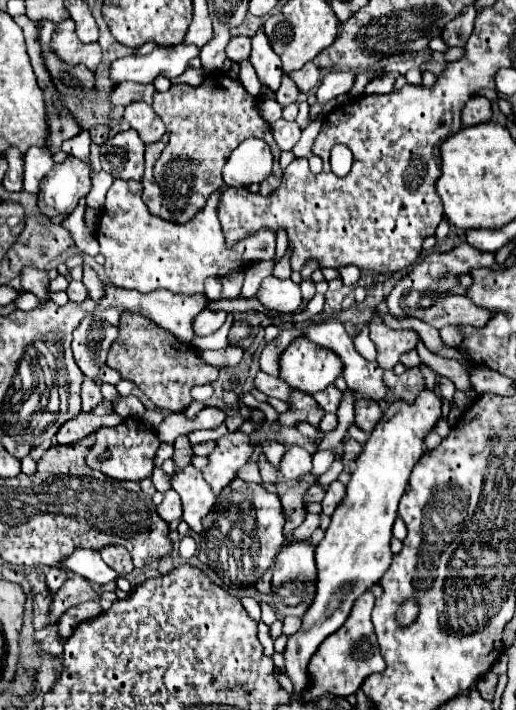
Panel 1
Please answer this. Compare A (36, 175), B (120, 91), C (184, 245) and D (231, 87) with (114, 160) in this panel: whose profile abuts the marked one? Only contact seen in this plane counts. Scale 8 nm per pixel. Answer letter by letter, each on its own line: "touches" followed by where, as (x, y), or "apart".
A: apart
B: apart
C: touches (127, 179)
D: touches (143, 162)

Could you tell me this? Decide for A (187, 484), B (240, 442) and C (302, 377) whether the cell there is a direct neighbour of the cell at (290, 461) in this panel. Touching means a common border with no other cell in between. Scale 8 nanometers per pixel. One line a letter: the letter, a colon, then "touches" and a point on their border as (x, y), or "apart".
A: apart
B: apart
C: apart

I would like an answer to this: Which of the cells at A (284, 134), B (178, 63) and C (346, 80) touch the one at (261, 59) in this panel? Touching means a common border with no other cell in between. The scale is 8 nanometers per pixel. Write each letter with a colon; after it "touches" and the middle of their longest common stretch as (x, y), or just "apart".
A: apart
B: apart
C: apart

